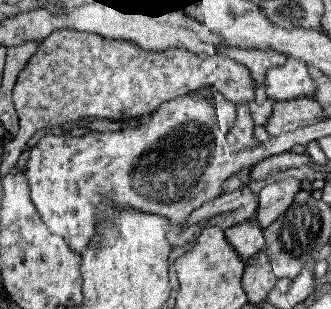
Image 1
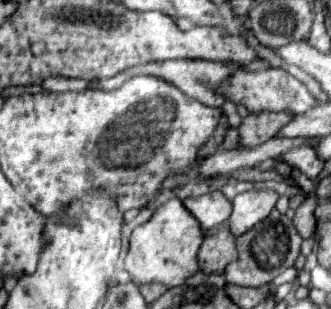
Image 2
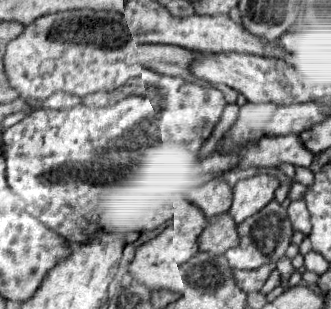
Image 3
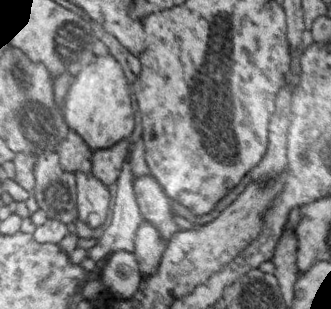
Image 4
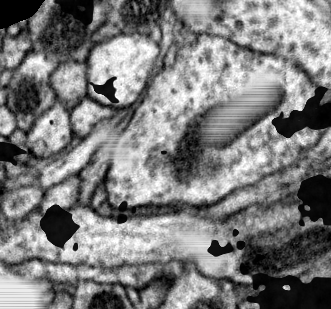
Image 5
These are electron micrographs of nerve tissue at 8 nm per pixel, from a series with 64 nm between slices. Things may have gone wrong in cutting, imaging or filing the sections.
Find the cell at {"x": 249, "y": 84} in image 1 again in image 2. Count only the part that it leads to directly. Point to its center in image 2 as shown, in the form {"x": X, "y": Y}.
{"x": 201, "y": 80}

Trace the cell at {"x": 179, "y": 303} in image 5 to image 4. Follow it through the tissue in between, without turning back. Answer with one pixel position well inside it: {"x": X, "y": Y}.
{"x": 327, "y": 229}

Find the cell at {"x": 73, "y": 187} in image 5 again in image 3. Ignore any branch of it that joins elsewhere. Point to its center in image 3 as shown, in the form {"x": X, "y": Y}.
{"x": 298, "y": 119}

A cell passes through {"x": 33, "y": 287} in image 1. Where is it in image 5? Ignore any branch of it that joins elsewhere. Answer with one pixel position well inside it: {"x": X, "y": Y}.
{"x": 264, "y": 11}

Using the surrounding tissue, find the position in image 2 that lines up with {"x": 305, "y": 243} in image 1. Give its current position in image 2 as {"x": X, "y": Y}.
{"x": 275, "y": 257}

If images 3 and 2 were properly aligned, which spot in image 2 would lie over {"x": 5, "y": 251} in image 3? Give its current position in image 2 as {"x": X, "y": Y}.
{"x": 3, "y": 236}

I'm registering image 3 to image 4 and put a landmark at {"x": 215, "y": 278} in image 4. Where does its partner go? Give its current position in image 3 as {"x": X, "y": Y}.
{"x": 269, "y": 52}

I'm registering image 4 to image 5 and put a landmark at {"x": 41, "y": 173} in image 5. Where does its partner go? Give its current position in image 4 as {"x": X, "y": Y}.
{"x": 114, "y": 234}

